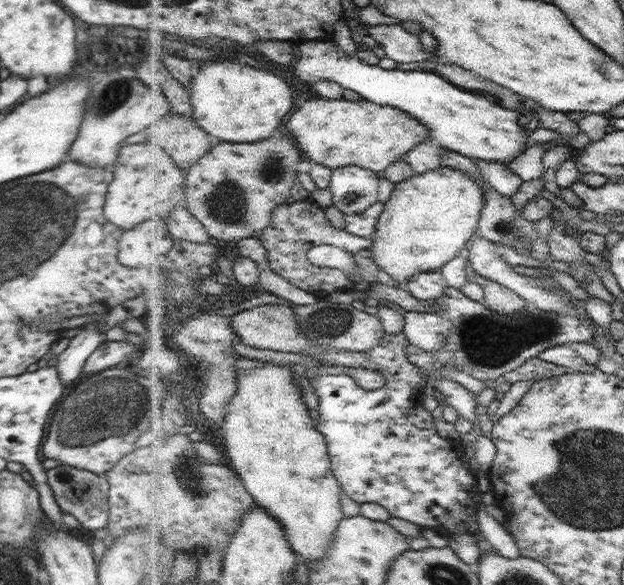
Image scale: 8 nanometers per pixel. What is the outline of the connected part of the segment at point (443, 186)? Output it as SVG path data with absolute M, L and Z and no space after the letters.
M445 166L417 174L396 184L393 197L386 203L373 237L374 256L386 273L406 286L417 272L443 269L468 250L479 233L486 205L486 189L459 169Z

